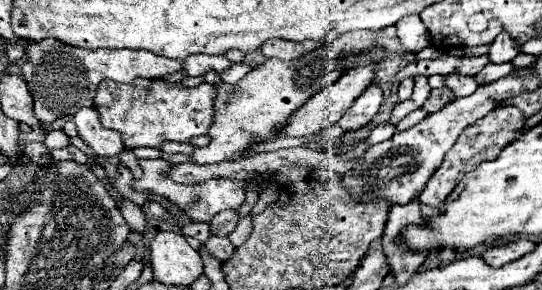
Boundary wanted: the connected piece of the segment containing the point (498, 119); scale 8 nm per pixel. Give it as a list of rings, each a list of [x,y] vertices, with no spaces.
[[[502,105],[496,111],[492,111],[490,115],[486,115],[484,119],[466,127],[464,133],[460,135],[460,139],[456,141],[456,145],[446,153],[440,169],[436,169],[432,179],[428,179],[424,191],[420,193],[420,203],[430,205],[430,207],[440,207],[468,171],[476,169],[482,161],[496,159],[508,143],[512,143],[514,139],[520,139],[524,135],[524,129],[526,129],[526,119],[520,113],[520,109],[512,107],[512,105]]]

